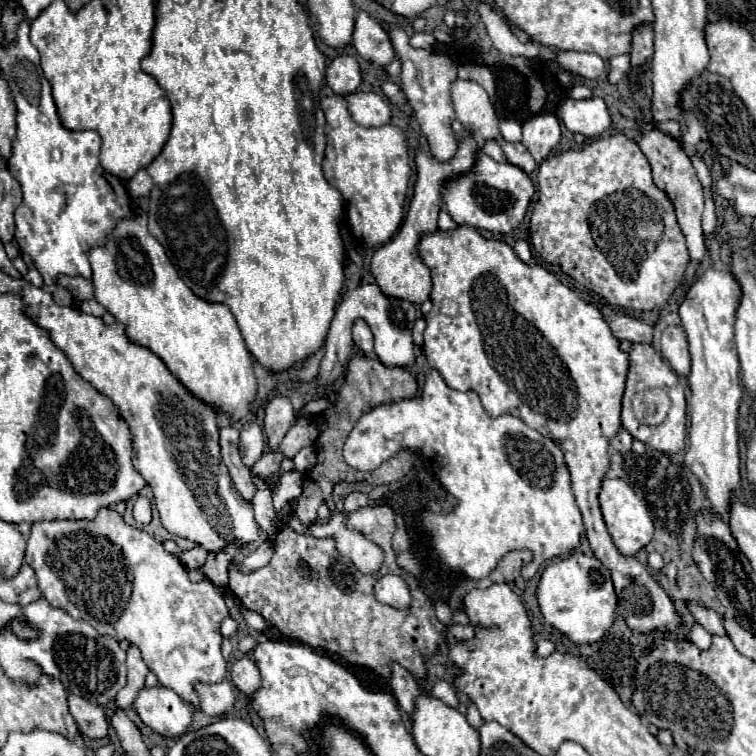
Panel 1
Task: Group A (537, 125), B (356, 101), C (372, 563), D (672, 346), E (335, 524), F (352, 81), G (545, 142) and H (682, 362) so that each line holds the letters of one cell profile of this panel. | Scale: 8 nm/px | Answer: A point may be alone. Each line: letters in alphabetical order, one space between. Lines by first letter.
A G
B
C E
D H
F

